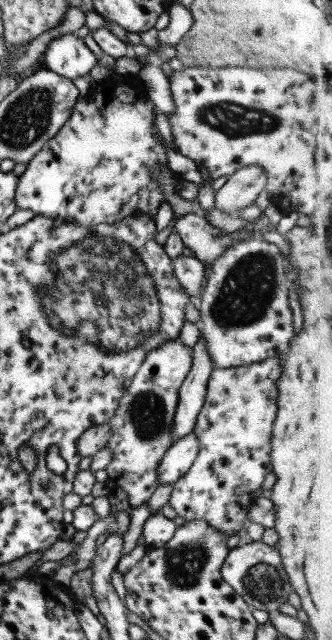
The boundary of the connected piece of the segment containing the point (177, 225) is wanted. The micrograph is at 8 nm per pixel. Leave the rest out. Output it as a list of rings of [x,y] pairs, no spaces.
[[[190,212],[179,217],[173,215],[173,231],[177,232],[184,247],[193,252],[194,259],[201,264],[208,264],[209,267],[233,243],[259,238],[280,246],[281,241],[284,241],[276,231],[260,234],[241,229],[225,234],[211,226],[201,213]]]

